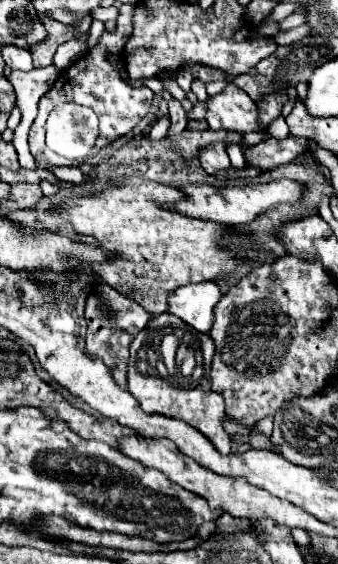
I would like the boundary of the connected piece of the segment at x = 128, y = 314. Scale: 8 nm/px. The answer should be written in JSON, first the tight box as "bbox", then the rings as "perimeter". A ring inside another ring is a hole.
{"bbox":[86,283,152,389],"perimeter":[[[102,283],[98,285],[96,289],[96,295],[92,295],[88,301],[86,301],[86,321],[88,321],[88,335],[86,335],[86,351],[90,355],[96,355],[98,359],[102,359],[102,363],[106,363],[106,367],[110,369],[114,381],[118,383],[120,389],[126,389],[128,387],[128,381],[126,381],[126,367],[128,367],[128,347],[132,343],[132,339],[138,335],[140,329],[146,327],[148,319],[152,315],[146,313],[146,309],[142,309],[136,301],[132,301],[130,297],[118,293],[116,289],[112,289],[110,285]],[[98,295],[104,297],[106,301],[106,307],[114,309],[114,317],[104,317],[100,313],[100,301],[98,301]]]}

